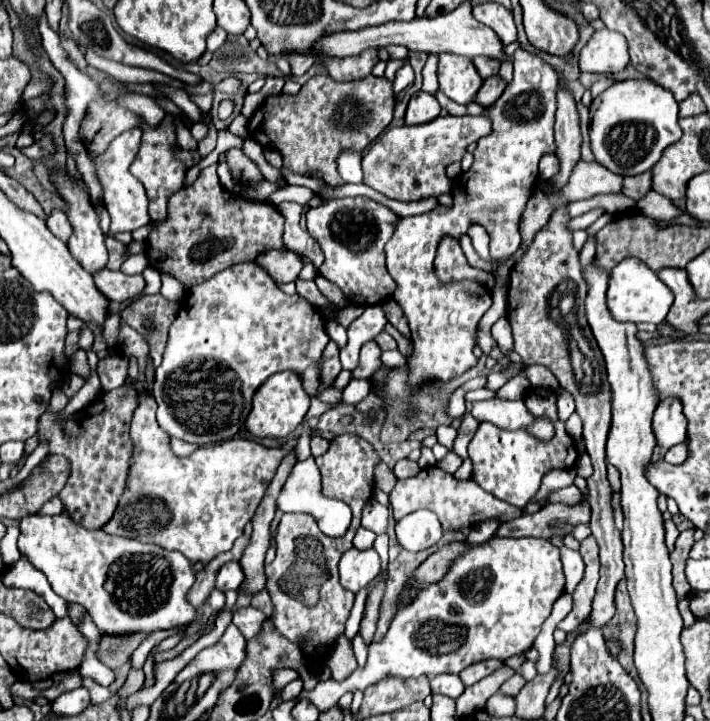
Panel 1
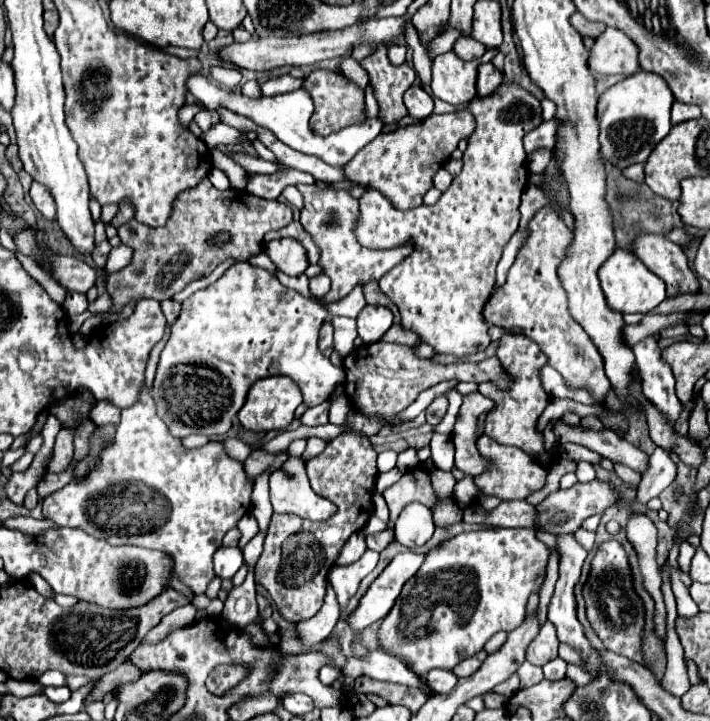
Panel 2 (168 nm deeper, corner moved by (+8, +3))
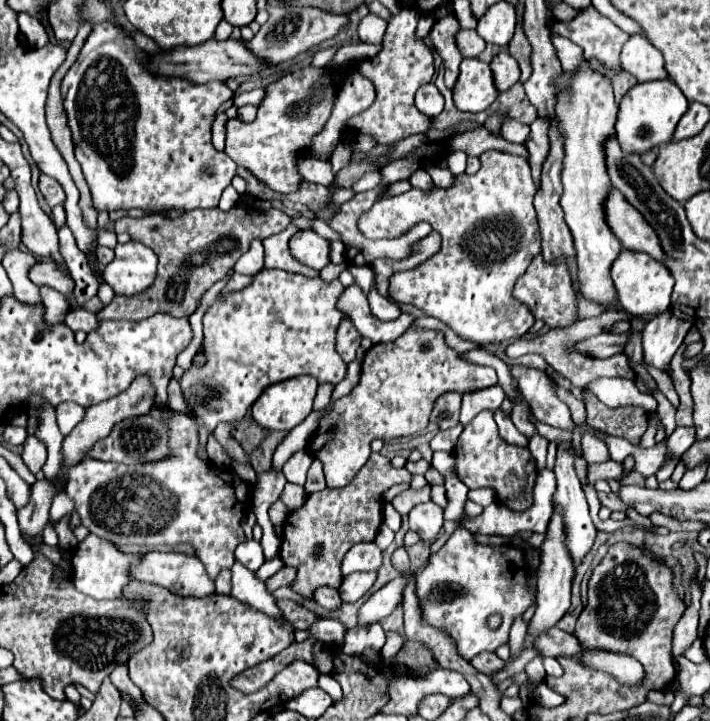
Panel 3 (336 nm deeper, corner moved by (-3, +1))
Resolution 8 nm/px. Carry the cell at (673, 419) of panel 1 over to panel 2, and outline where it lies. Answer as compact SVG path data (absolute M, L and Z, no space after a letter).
M645 337L631 349L637 361L637 373L641 377L645 397L657 409L661 409L661 413L665 413L671 423L675 423L681 413L681 401L675 395L675 377L667 361L661 357L657 337Z

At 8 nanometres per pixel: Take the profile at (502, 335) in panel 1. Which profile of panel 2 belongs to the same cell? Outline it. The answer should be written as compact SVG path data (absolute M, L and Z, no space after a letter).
M505 335L501 339L501 345L495 353L495 357L501 361L501 367L513 377L513 385L505 391L517 391L517 393L493 393L493 391L503 391L497 389L493 383L479 385L481 393L487 393L491 401L495 401L493 413L487 413L485 421L485 435L491 439L503 443L503 445L513 445L535 457L539 463L549 465L553 461L553 455L543 447L543 435L535 431L537 417L543 413L543 409L549 405L549 395L545 393L539 377L539 367L547 365L547 357L541 353L537 343L529 341L527 337L521 335Z

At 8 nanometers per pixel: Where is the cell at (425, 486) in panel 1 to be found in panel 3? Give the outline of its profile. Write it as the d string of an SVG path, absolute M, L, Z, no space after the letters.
M426 485L426 487L422 487L422 489L412 489L412 487L410 487L410 489L402 491L400 495L396 495L396 497L392 499L394 509L402 515L402 525L404 525L402 531L406 531L406 519L408 519L410 509L412 509L414 505L418 505L418 503L424 503L424 501L430 501L430 485Z

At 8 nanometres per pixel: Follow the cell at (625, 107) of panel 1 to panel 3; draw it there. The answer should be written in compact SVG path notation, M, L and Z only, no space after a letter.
M658 79L658 81L646 81L636 83L620 101L618 109L618 121L616 121L616 139L622 147L622 151L642 155L646 151L656 149L662 143L668 143L674 139L674 129L682 115L688 109L688 99L680 91L680 87L670 79Z

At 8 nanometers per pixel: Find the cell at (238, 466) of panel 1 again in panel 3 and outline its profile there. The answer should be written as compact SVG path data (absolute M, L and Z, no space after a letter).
M154 407L150 415L168 429L166 457L150 463L138 463L138 465L122 465L122 463L96 461L92 457L86 457L68 471L64 493L72 499L74 511L78 513L80 523L90 533L110 539L116 545L174 547L180 543L188 543L194 547L196 557L204 563L208 577L216 581L222 569L230 569L234 565L234 549L244 541L242 517L248 513L248 507L250 507L250 485L242 481L236 473L228 469L220 469L218 465L204 461L198 455L198 449L200 449L198 435L196 435L196 429L190 427L190 417L186 413L168 409L168 417L164 417L164 411Z

